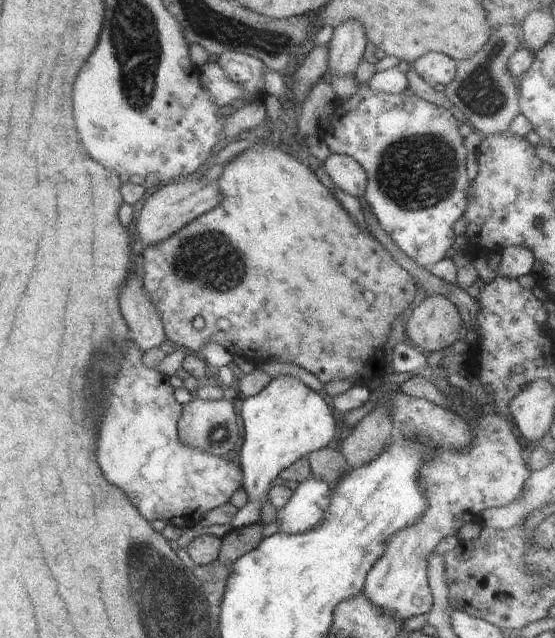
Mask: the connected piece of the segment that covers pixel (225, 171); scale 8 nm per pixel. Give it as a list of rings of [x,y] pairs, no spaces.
[[[264,141],[236,155],[223,166],[217,184],[221,194],[218,206],[195,218],[159,245],[138,249],[137,252],[144,268],[143,285],[159,312],[167,338],[176,344],[177,349],[180,348],[185,352],[194,352],[198,355],[201,355],[204,342],[214,341],[233,356],[236,355],[241,360],[246,359],[250,365],[254,364],[254,366],[264,361],[292,362],[314,374],[324,384],[328,380],[352,378],[353,382],[356,380],[358,385],[366,387],[374,377],[378,378],[378,376],[382,377],[386,374],[384,352],[380,354],[380,348],[386,344],[388,336],[390,336],[392,322],[402,315],[413,301],[418,288],[416,280],[396,263],[388,252],[383,250],[368,230],[366,234],[362,234],[354,226],[354,222],[348,218],[346,210],[340,206],[340,202],[336,198],[330,196],[330,189],[322,186],[316,173],[310,170],[307,163],[299,162],[294,156],[282,152],[273,143]]]

